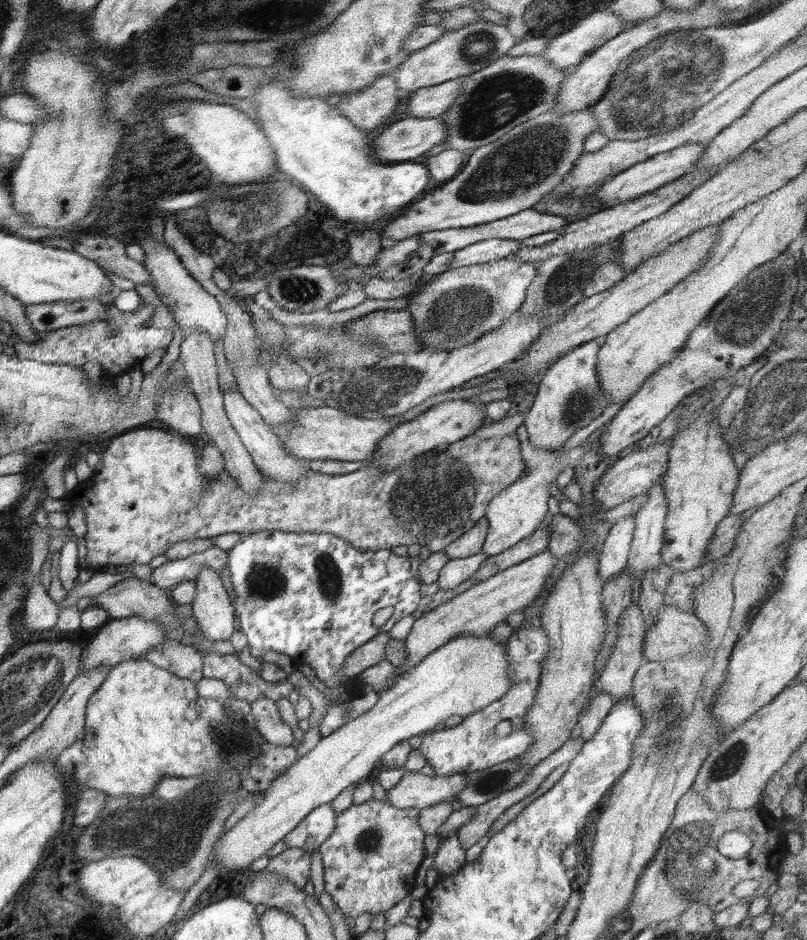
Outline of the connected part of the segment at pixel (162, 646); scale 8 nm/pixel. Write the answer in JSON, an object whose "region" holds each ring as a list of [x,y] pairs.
{"region":[[[177,640],[162,641],[159,645],[147,650],[145,659],[154,666],[174,673],[180,678],[196,682],[200,680],[203,671],[201,651],[190,646],[184,646]]]}

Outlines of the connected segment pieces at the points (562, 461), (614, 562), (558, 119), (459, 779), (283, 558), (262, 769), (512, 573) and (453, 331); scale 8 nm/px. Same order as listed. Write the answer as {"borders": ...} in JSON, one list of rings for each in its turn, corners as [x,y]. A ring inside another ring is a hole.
{"borders":[[[[519,423],[517,428],[516,435],[518,435],[518,439],[520,440],[522,461],[526,463],[526,467],[528,466],[530,471],[527,475],[522,476],[520,480],[502,490],[488,504],[485,518],[488,520],[489,527],[481,550],[488,556],[494,556],[504,552],[504,550],[508,550],[508,548],[518,544],[523,538],[530,536],[534,531],[538,530],[538,525],[546,517],[550,516],[548,500],[551,497],[547,491],[550,482],[555,482],[565,467],[573,468],[574,470],[574,467],[578,466],[580,458],[582,458],[582,453],[588,451],[587,440],[580,447],[562,454],[538,450],[530,444],[528,432],[524,424]]],[[[633,516],[622,518],[609,530],[599,553],[598,563],[598,574],[604,584],[626,570],[634,531],[635,518]]],[[[592,107],[568,114],[550,110],[511,128],[488,146],[476,148],[458,176],[394,217],[381,234],[383,241],[398,242],[423,232],[484,225],[534,208],[546,193],[559,187],[563,176],[585,152],[584,139],[598,130]]],[[[406,770],[400,782],[386,791],[386,801],[392,806],[420,810],[421,808],[454,800],[455,794],[466,786],[463,773],[428,776],[420,771]]],[[[279,530],[260,532],[251,532],[245,535],[241,534],[240,540],[236,545],[229,550],[227,554],[228,570],[230,573],[230,580],[233,585],[233,590],[236,592],[236,604],[235,615],[240,619],[240,624],[244,636],[248,641],[248,646],[251,651],[251,655],[259,659],[264,657],[267,650],[275,650],[277,653],[288,655],[290,658],[298,658],[302,660],[302,664],[309,664],[310,668],[314,670],[316,676],[325,683],[328,688],[336,686],[344,686],[348,684],[350,678],[343,678],[341,676],[341,670],[345,663],[345,658],[352,654],[353,650],[356,650],[359,646],[366,644],[369,640],[372,640],[379,632],[388,632],[398,620],[405,616],[410,616],[419,605],[422,594],[420,594],[421,582],[414,578],[411,568],[411,558],[407,556],[397,556],[392,553],[390,549],[380,550],[360,550],[354,545],[351,545],[343,538],[337,537],[328,533],[295,533],[295,532],[282,532]],[[386,606],[393,606],[393,615],[382,625],[380,628],[376,627],[372,623],[372,617],[380,608],[386,608]]],[[[266,743],[248,767],[248,775],[241,782],[245,792],[262,793],[270,786],[270,783],[280,776],[285,768],[294,764],[300,757],[296,755],[292,745],[280,746]]],[[[548,549],[532,555],[528,560],[502,570],[500,574],[477,582],[472,588],[461,592],[448,602],[439,604],[434,610],[417,618],[412,625],[409,636],[403,640],[407,659],[403,667],[398,667],[395,674],[400,676],[412,670],[424,660],[431,651],[444,646],[447,642],[462,636],[485,636],[496,625],[506,622],[506,617],[512,612],[520,612],[528,607],[546,584],[547,577],[553,574],[558,562]]],[[[515,255],[497,261],[450,268],[446,272],[435,275],[434,278],[422,280],[419,288],[408,296],[410,304],[405,307],[405,310],[412,315],[417,338],[423,342],[427,350],[454,350],[458,346],[472,344],[485,334],[500,328],[501,323],[506,322],[511,314],[522,306],[527,288],[535,274],[535,264],[522,262]]]]}

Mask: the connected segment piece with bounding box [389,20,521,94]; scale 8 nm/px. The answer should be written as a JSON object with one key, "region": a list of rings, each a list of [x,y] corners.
{"region":[[[482,20],[454,31],[448,31],[433,44],[411,52],[400,65],[392,67],[389,74],[396,79],[400,90],[412,94],[421,88],[436,86],[454,79],[462,79],[476,73],[491,62],[506,55],[513,46],[520,42],[521,40],[515,38],[503,25]]]}

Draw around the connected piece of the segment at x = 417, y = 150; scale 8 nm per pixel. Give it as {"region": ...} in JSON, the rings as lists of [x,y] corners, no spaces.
{"region":[[[406,117],[390,123],[374,138],[373,153],[378,160],[408,162],[423,156],[436,144],[447,139],[447,126],[441,117]]]}

